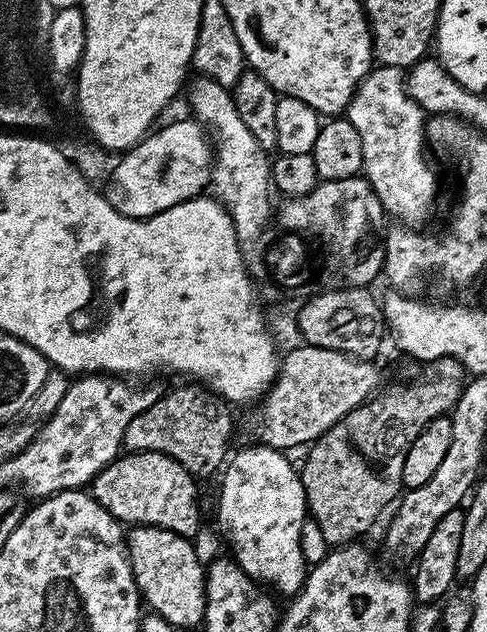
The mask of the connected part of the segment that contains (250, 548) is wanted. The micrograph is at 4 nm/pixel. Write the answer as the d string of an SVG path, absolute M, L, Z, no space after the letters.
M253 444L225 462L216 525L225 544L230 544L233 560L253 581L269 587L275 594L293 595L302 590L308 572L308 557L304 552L304 526L308 521L306 492L299 470L290 466L285 452Z

